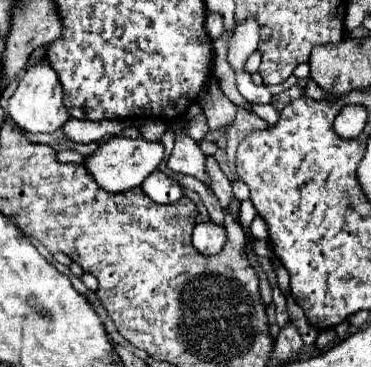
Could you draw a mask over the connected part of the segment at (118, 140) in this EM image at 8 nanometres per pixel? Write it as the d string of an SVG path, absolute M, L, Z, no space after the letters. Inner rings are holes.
M112 137L104 145L100 145L94 153L86 155L82 165L92 175L92 179L110 193L122 193L126 189L142 185L142 181L158 169L164 159L164 147L156 141L146 139L128 139L128 137Z

